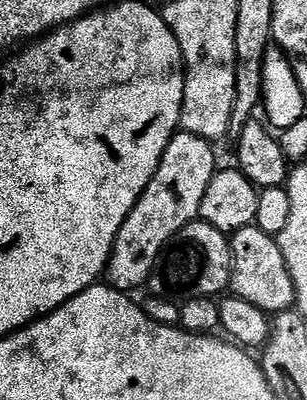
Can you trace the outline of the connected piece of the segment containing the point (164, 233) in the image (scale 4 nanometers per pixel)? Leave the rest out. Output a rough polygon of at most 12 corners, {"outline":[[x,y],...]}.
{"outline":[[178,130],[113,246],[108,286],[144,288],[219,167]]}

